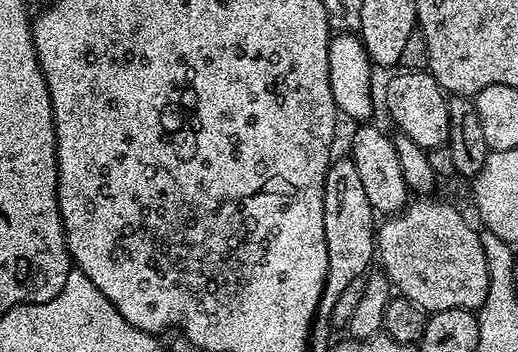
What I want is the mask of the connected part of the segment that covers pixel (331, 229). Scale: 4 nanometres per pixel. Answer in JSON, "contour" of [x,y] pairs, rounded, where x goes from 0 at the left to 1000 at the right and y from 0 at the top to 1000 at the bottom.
{"contour":[[[672,443],[641,460],[624,520],[624,668],[631,679],[631,793],[627,835],[612,878],[614,903],[633,903],[647,872],[647,849],[685,793],[707,784],[712,750],[724,741],[724,597],[685,486],[685,463]]]}

